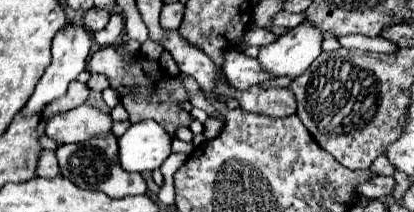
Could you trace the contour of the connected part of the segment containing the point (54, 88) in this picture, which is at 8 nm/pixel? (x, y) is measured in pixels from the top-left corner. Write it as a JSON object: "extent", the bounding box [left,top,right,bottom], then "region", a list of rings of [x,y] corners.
{"extent":[20,24,92,116],"region":[[[68,24],[66,30],[58,32],[52,40],[52,62],[50,66],[44,70],[42,78],[38,80],[36,84],[36,90],[34,94],[30,96],[30,100],[26,102],[26,106],[20,110],[22,116],[34,116],[38,114],[38,110],[44,110],[46,104],[50,104],[52,100],[56,98],[62,98],[68,90],[68,84],[72,80],[78,78],[80,72],[86,70],[86,60],[88,60],[88,52],[90,52],[90,46],[92,46],[92,40],[90,40],[90,32],[80,26],[80,24]]]}

